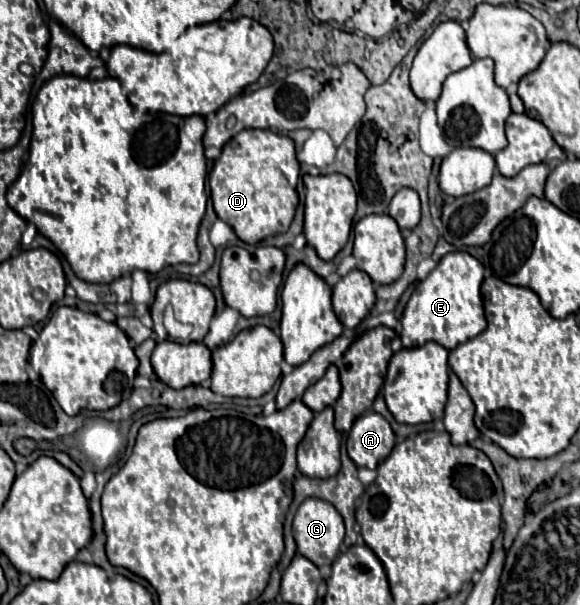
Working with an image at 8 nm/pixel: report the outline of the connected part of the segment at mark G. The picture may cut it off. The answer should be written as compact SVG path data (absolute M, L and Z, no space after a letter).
M306 499L294 517L294 539L298 551L316 567L330 565L338 555L338 541L344 541L340 513L322 499Z

